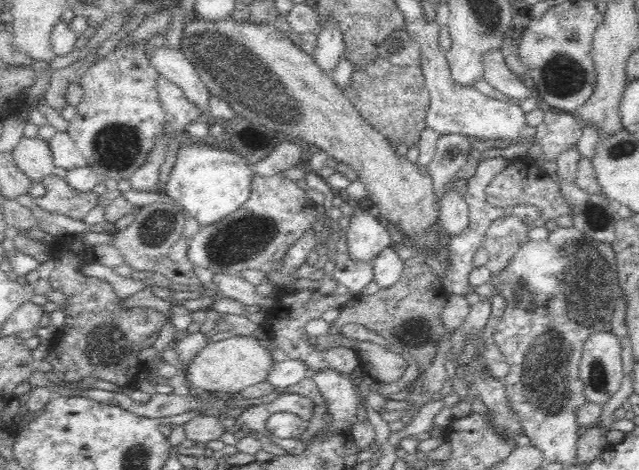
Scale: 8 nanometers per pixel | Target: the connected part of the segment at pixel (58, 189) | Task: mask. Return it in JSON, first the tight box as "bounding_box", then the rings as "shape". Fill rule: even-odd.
{"bounding_box":[32,174,99,221],"shape":[[[51,174],[36,182],[46,190],[42,197],[32,197],[33,204],[59,215],[64,215],[75,221],[82,221],[97,206],[99,195],[88,192],[78,192],[72,189],[66,179]]]}

